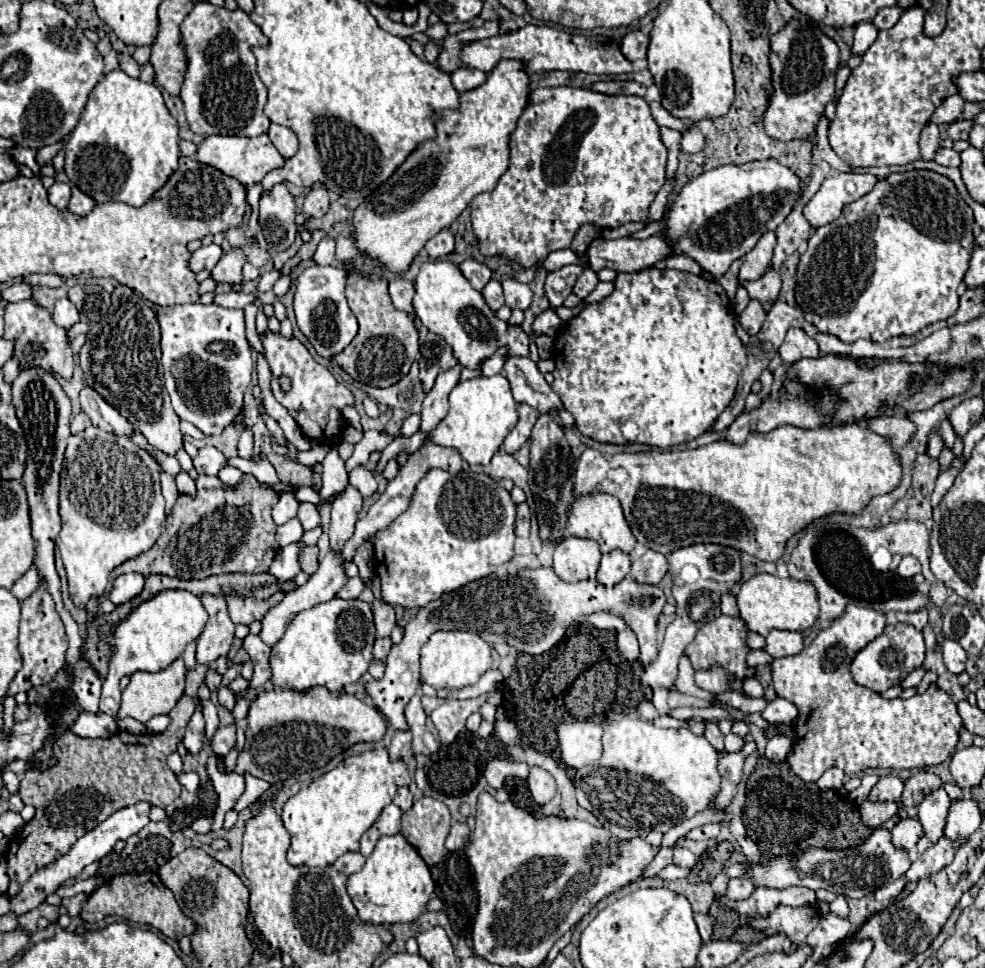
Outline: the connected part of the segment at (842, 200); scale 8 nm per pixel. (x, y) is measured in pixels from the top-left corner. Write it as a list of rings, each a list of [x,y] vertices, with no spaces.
[[[841,172],[823,180],[817,194],[803,208],[803,216],[813,228],[831,224],[841,216],[841,208],[873,190],[877,178],[871,174]]]

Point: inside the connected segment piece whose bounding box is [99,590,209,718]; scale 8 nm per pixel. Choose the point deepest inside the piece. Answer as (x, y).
(150, 638)

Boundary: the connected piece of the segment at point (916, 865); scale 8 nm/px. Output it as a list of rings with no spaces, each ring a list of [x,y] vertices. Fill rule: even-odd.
[[[945,836],[933,844],[931,848],[927,848],[913,864],[911,868],[905,872],[905,882],[917,882],[921,878],[927,878],[931,874],[937,874],[939,870],[943,870],[947,864],[953,862],[955,856],[953,844],[949,844],[949,840],[945,840]]]

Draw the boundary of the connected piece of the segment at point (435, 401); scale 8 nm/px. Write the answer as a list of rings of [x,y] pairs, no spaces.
[[[457,364],[453,370],[449,372],[443,372],[433,390],[425,396],[423,400],[423,410],[421,410],[421,426],[419,430],[421,432],[431,432],[433,428],[437,428],[437,424],[447,416],[447,410],[449,410],[449,402],[447,402],[447,396],[449,392],[457,386],[459,382],[459,372],[461,372],[461,364]]]

